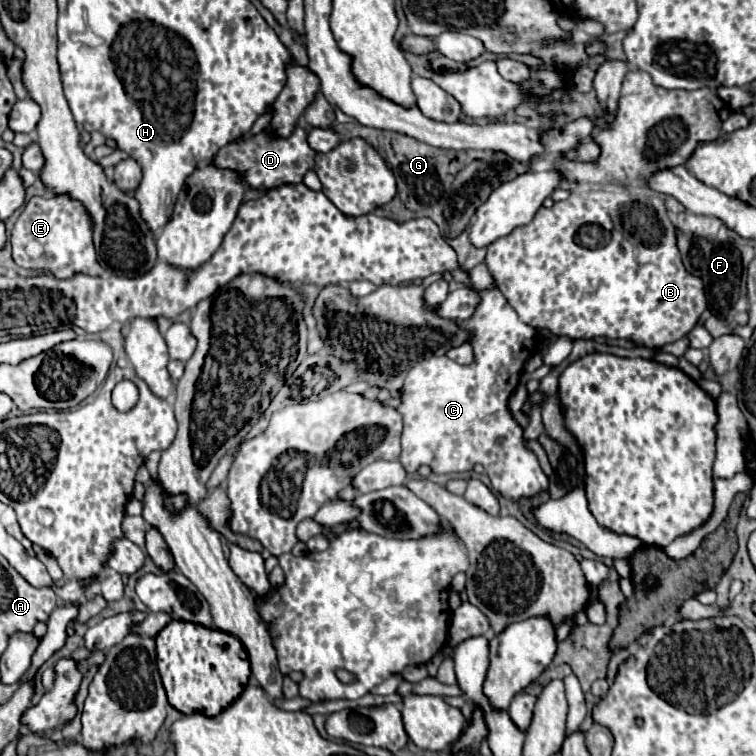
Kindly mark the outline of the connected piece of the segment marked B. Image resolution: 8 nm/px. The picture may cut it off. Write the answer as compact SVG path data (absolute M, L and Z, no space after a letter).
M629 191L573 193L551 209L541 207L529 225L517 227L511 235L491 243L491 247L487 247L485 263L497 281L499 291L523 323L545 327L557 337L567 335L573 341L621 337L645 347L663 347L689 333L707 309L705 285L683 267L675 227L667 217L665 203L653 195L637 195Z

